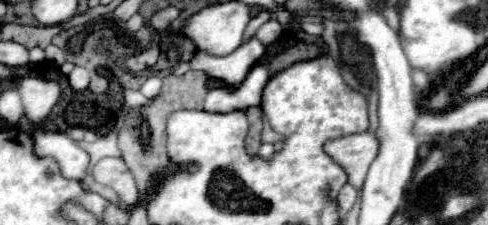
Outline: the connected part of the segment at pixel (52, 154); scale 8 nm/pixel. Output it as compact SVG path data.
M33 132L33 150L35 156L39 158L53 158L59 168L61 174L65 178L83 182L85 180L85 172L83 172L83 162L85 158L79 156L79 144L75 140L71 140L65 134L59 132Z

